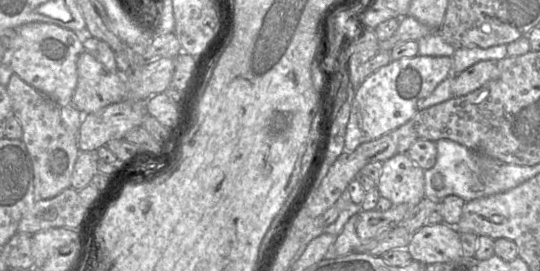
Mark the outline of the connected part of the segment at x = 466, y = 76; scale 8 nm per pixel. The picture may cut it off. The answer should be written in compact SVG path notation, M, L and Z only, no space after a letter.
M484 60L465 69L461 73L452 76L451 91L454 97L467 95L486 82L497 79L500 76L497 61Z

